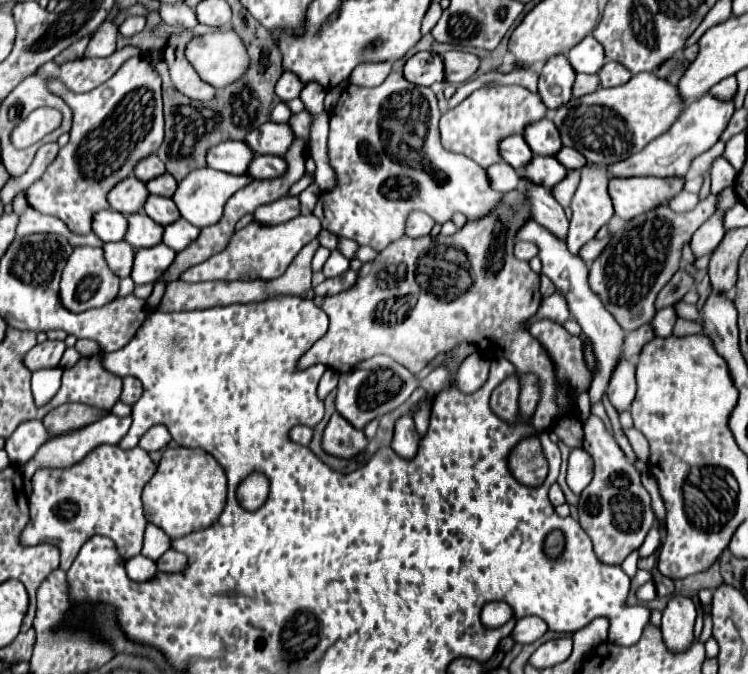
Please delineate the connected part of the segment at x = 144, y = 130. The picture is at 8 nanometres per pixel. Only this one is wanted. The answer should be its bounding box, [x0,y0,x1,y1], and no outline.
[26,57,164,235]

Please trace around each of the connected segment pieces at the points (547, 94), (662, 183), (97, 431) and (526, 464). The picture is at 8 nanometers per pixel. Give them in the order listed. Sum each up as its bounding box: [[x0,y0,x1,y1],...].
[[538,55,576,109],[608,177,684,221],[22,413,132,477],[508,435,548,487]]

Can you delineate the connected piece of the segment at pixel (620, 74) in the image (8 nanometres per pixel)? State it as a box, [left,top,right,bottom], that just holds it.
[598,61,632,87]

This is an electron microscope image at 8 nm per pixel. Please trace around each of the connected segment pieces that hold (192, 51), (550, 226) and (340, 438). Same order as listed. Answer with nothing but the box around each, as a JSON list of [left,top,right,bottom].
[[186,33,248,89],[524,179,568,239],[322,413,368,459]]

